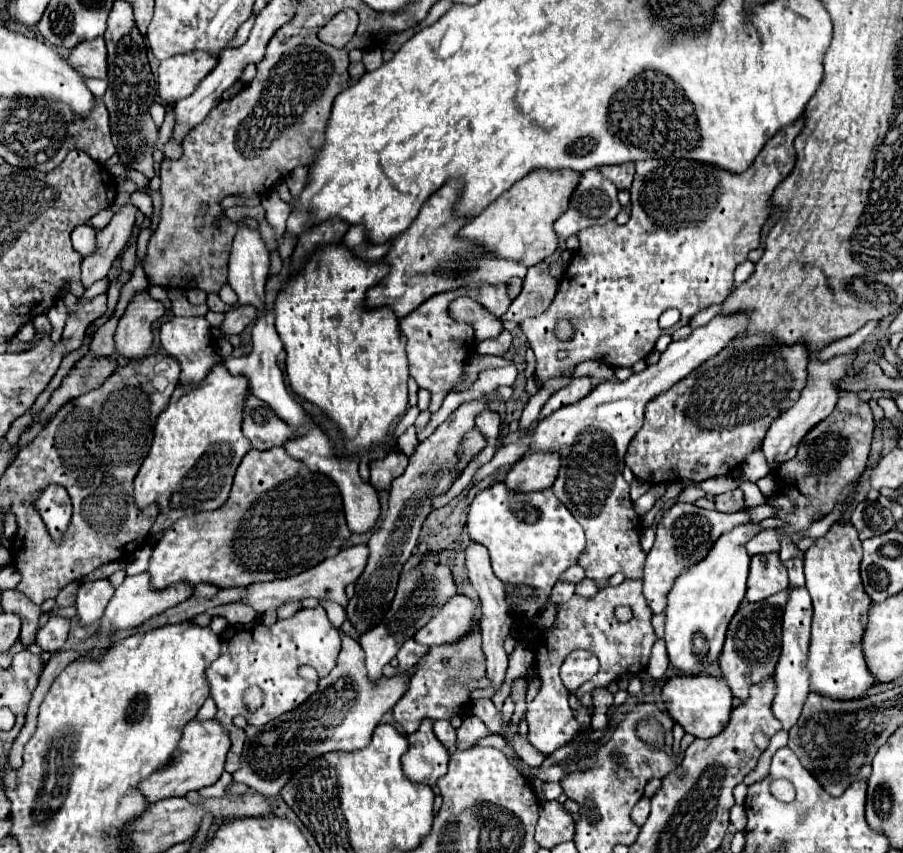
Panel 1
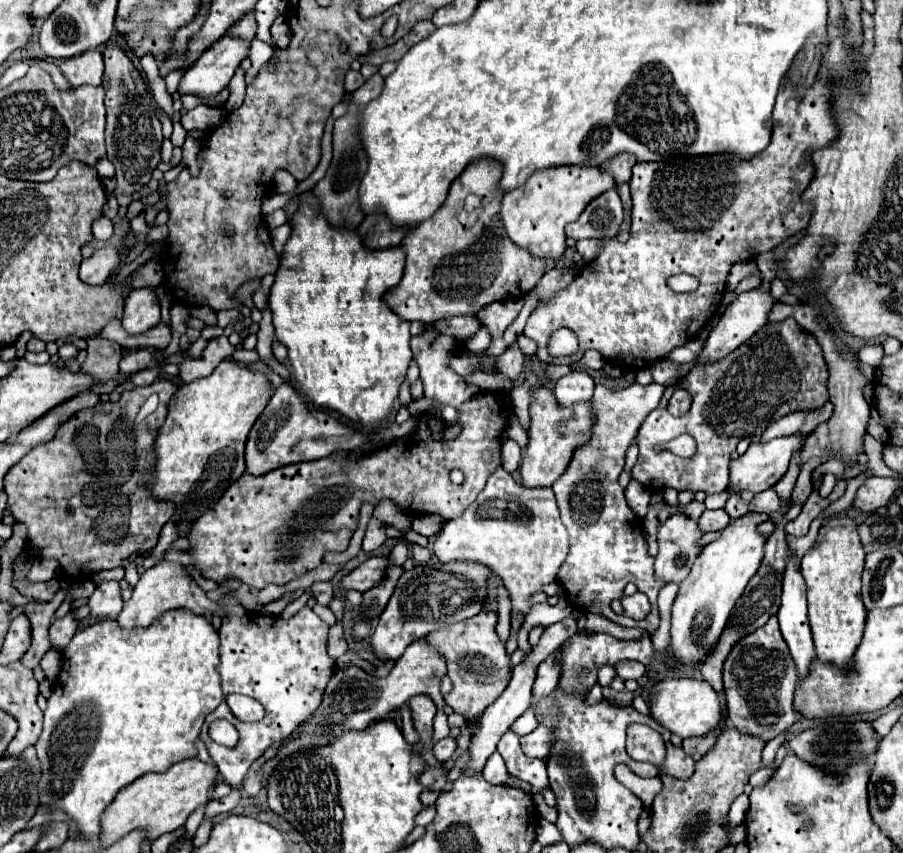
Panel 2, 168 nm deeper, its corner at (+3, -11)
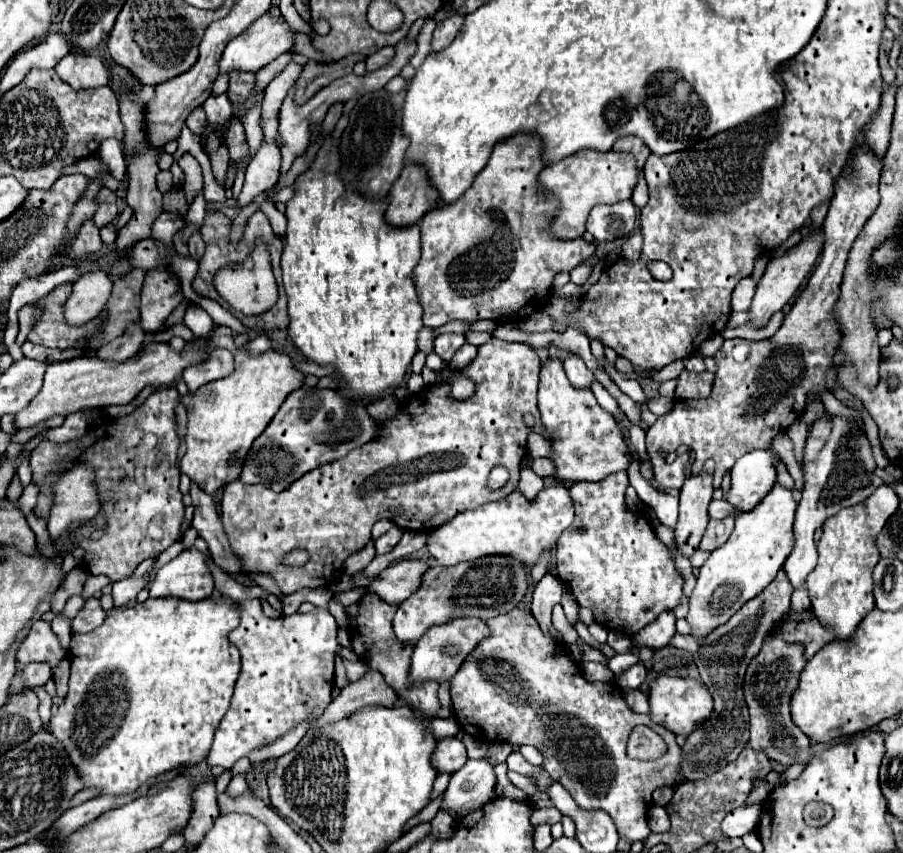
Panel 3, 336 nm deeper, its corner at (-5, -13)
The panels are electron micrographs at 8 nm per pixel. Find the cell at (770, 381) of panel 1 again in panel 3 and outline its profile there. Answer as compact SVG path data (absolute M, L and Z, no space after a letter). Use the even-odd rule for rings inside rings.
M860 151L860 155L852 159L852 171L842 171L836 179L830 211L822 227L826 243L820 263L810 275L810 281L796 299L792 311L784 317L778 333L760 343L748 339L724 341L722 349L714 357L718 371L712 395L698 401L676 401L674 409L668 415L658 417L658 421L648 429L646 449L654 465L654 479L662 487L680 489L685 480L685 453L678 455L671 464L666 463L662 455L676 451L670 447L678 445L692 445L694 453L710 453L710 459L716 461L714 487L720 487L722 477L744 453L770 449L770 443L782 431L782 425L788 429L798 419L798 393L818 395L818 389L826 385L826 371L840 341L840 327L836 327L832 307L836 307L840 295L842 273L852 243L880 203L880 167L882 159L872 159L868 151Z

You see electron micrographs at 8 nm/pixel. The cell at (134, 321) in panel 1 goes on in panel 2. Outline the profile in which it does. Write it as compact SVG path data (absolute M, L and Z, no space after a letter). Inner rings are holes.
M142 287L142 289L130 291L124 305L122 327L130 335L138 335L158 323L160 323L160 305L158 305L154 289Z

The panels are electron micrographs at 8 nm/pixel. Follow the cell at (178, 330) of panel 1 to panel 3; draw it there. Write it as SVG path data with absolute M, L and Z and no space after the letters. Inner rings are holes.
M190 305L186 309L186 317L184 317L184 325L194 333L194 335L208 335L214 327L214 321L210 319L210 315L202 309L202 307L194 307Z

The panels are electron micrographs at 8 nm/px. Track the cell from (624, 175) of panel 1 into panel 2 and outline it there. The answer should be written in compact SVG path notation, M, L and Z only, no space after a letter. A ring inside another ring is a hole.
M622 153L622 155L606 161L606 163L602 165L602 169L606 169L608 173L612 173L616 185L622 185L622 183L628 183L628 181L630 181L634 163L636 163L636 157L634 157L634 155Z

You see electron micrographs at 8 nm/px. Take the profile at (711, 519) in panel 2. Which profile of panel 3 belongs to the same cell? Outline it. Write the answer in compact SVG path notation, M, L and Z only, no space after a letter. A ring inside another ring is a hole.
M732 515L724 517L720 521L710 519L708 521L708 527L706 527L704 535L702 535L702 541L700 541L700 547L698 549L712 553L714 549L718 549L720 545L724 545L728 541L732 529L734 529L734 517Z

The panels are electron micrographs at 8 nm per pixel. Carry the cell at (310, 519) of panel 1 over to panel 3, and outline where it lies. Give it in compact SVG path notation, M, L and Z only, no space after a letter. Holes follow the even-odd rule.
M490 339L478 347L474 361L460 373L476 383L476 391L470 399L452 399L450 387L442 383L424 387L420 393L412 395L392 419L376 425L376 439L352 449L344 459L316 467L282 493L274 493L264 485L248 487L240 481L228 483L222 497L222 523L232 551L244 563L244 571L270 575L284 595L292 595L300 589L328 587L340 579L344 561L370 541L370 529L378 519L390 519L404 531L428 533L466 509L508 497L518 485L518 465L528 455L530 429L524 425L522 415L532 413L536 417L532 431L548 439L536 405L540 359L530 345ZM496 465L504 465L510 471L510 481L498 491L488 491L486 479ZM296 547L310 549L310 561L304 567L282 565L284 555Z

